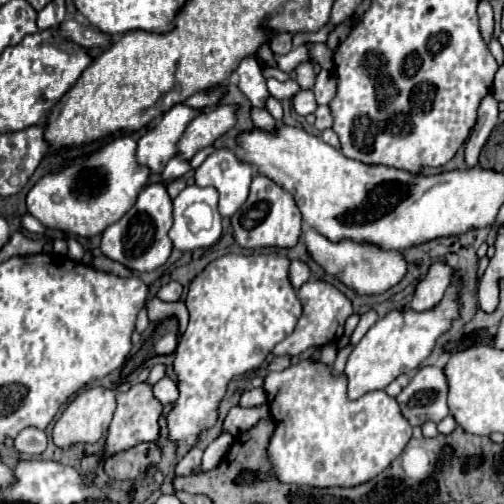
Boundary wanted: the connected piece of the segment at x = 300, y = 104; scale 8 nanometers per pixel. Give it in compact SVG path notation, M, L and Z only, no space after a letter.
M299 91L295 97L293 97L293 109L297 115L309 115L317 109L317 103L315 103L315 97L313 97L313 91Z

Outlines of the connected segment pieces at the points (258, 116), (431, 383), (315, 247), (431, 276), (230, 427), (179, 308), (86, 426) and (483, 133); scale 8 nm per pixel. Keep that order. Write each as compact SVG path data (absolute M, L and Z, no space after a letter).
M251 109L251 121L265 131L273 131L273 127L275 127L275 119L263 109Z
M429 365L415 373L411 383L397 395L397 403L411 427L419 427L425 421L439 423L449 415L447 391L445 369Z
M309 227L303 231L303 243L311 259L323 267L325 273L333 275L337 281L353 289L357 295L383 295L391 287L395 287L407 275L407 261L403 251L383 249L373 243L361 243L353 239L343 239L339 243L329 241L317 229Z
M435 263L433 267L429 267L429 273L417 285L409 307L413 311L435 309L441 303L441 299L445 295L445 289L449 287L449 273L451 273L449 267L445 267L443 263Z
M263 403L259 407L233 407L223 421L223 433L237 435L255 427L263 419L271 419L269 403Z
M147 297L147 315L149 315L149 321L161 321L161 319L167 319L167 317L177 317L180 334L183 334L189 323L189 311L185 303L181 301L175 301L175 303L167 303L167 301L161 301L159 297Z
M105 387L83 389L81 393L77 393L77 397L65 407L61 417L57 419L53 427L53 443L61 449L67 449L71 445L89 445L101 441L113 419L115 409L117 409L117 401L113 389L105 389Z
M487 93L479 105L479 115L477 115L477 123L471 131L469 141L465 143L465 165L467 167L475 167L477 165L477 157L481 147L485 145L491 129L497 125L497 99Z

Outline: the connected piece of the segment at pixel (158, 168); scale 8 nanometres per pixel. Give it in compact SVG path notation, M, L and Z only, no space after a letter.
M175 105L173 109L169 109L161 123L153 129L153 131L147 131L139 143L137 143L137 163L143 165L143 167L149 167L151 173L161 173L163 171L163 165L167 165L167 161L175 155L175 149L177 149L177 141L181 139L185 127L193 121L193 117L199 115L199 109L193 109L193 107L187 107L187 105Z

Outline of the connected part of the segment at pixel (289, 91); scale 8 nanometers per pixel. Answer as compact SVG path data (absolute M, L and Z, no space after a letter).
M269 79L267 81L267 89L269 89L269 93L273 95L273 97L277 97L277 99L291 99L301 87L297 85L297 81L295 79L289 79L289 81L285 81L285 83L279 83L277 79Z

